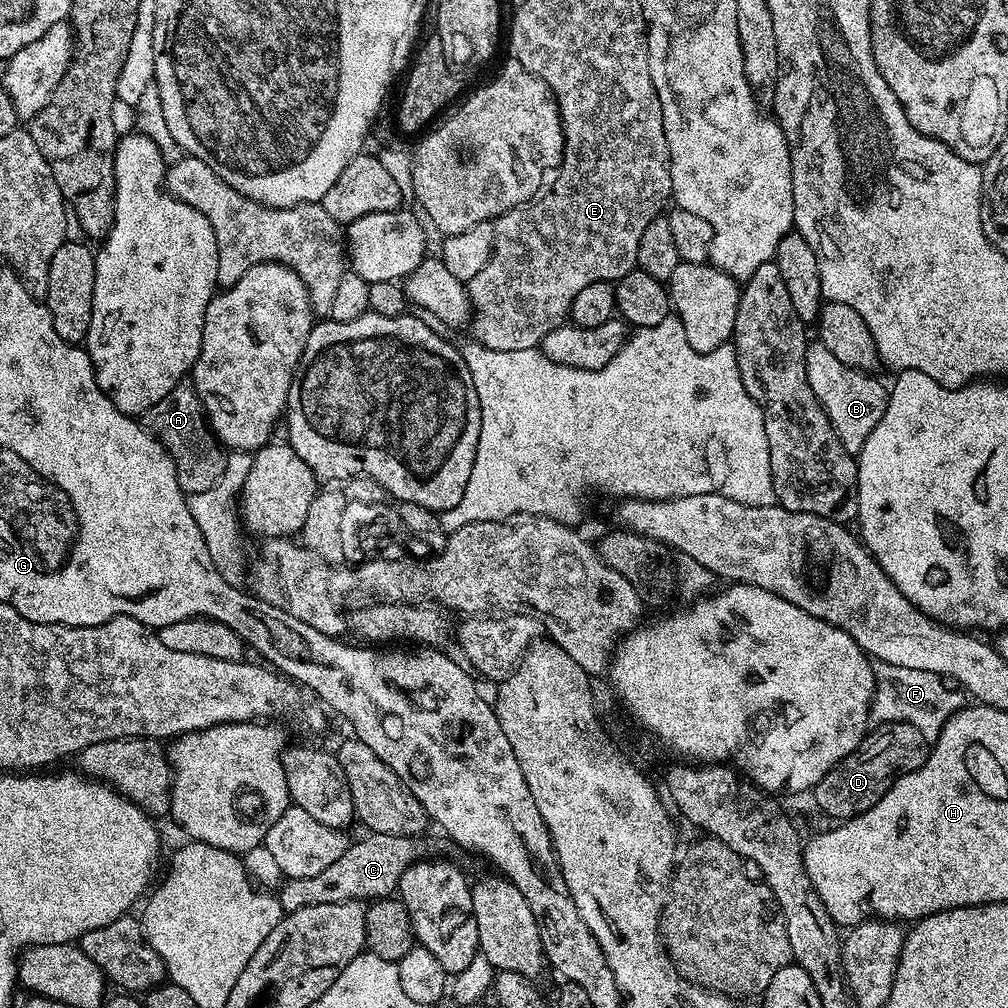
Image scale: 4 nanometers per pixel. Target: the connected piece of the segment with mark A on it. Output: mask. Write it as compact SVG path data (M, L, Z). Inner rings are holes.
M182 382L162 398L149 412L143 413L143 423L149 432L162 442L162 446L170 454L174 462L174 470L178 474L178 486L188 496L202 494L202 490L210 490L224 469L225 449L208 423L204 415L204 404L198 398L196 389L191 383Z

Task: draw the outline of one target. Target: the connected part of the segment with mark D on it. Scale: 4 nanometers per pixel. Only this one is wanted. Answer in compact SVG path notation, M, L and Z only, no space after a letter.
M896 721L893 724L882 724L873 727L865 735L864 741L851 754L842 758L842 762L835 764L816 783L815 788L810 793L811 799L816 799L817 806L826 815L833 816L833 821L853 820L858 814L870 810L870 806L874 806L874 802L878 802L878 798L882 798L886 794L886 790L890 790L890 786L898 777L903 776L905 772L915 770L918 766L922 766L926 762L929 751L930 745L926 738L914 726L908 725L906 722Z

